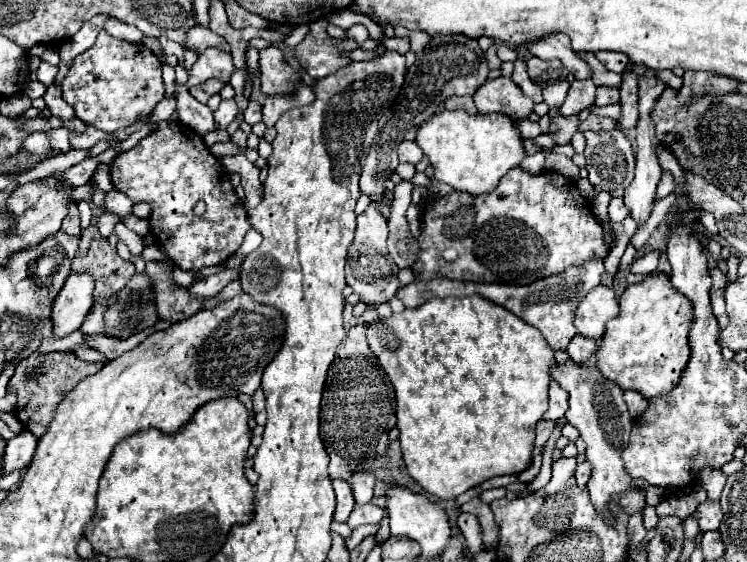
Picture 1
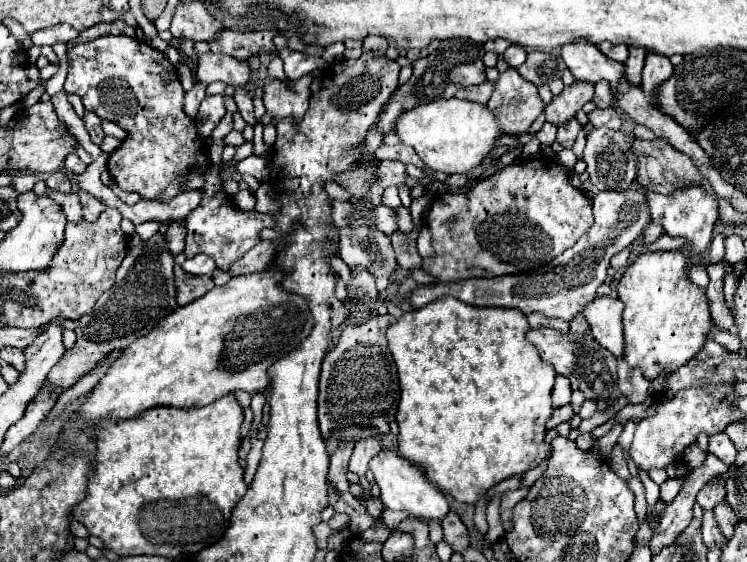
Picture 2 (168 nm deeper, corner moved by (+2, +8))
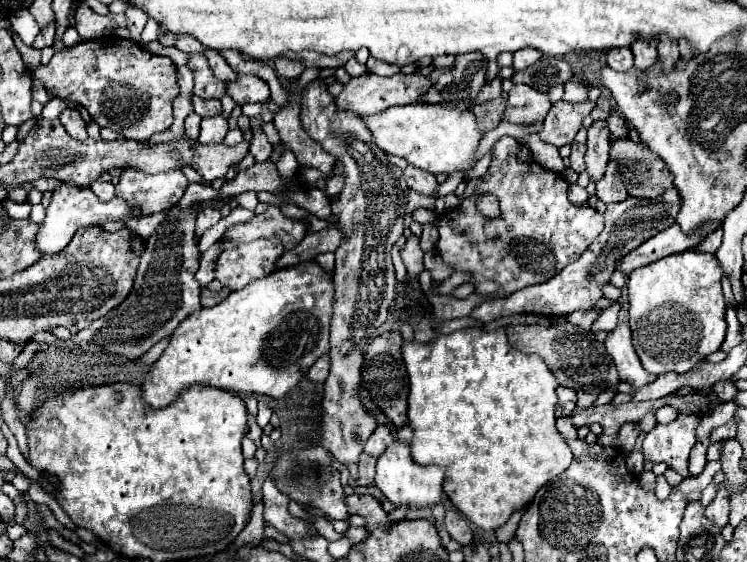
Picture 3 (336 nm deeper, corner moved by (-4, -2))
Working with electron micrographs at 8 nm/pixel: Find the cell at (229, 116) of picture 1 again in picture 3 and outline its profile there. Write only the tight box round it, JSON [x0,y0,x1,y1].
[199,116,229,144]

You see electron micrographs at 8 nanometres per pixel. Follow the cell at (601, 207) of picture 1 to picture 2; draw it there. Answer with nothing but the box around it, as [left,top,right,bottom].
[411,190,649,320]

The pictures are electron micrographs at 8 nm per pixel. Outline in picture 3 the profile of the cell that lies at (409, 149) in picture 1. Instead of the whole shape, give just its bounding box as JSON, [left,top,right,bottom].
[403,166,437,196]

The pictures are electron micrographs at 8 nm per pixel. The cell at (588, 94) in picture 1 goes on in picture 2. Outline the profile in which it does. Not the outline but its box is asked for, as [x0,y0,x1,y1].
[545,82,593,126]

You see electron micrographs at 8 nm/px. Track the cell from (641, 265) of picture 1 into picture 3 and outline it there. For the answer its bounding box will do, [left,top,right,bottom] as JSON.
[693,230,723,254]

